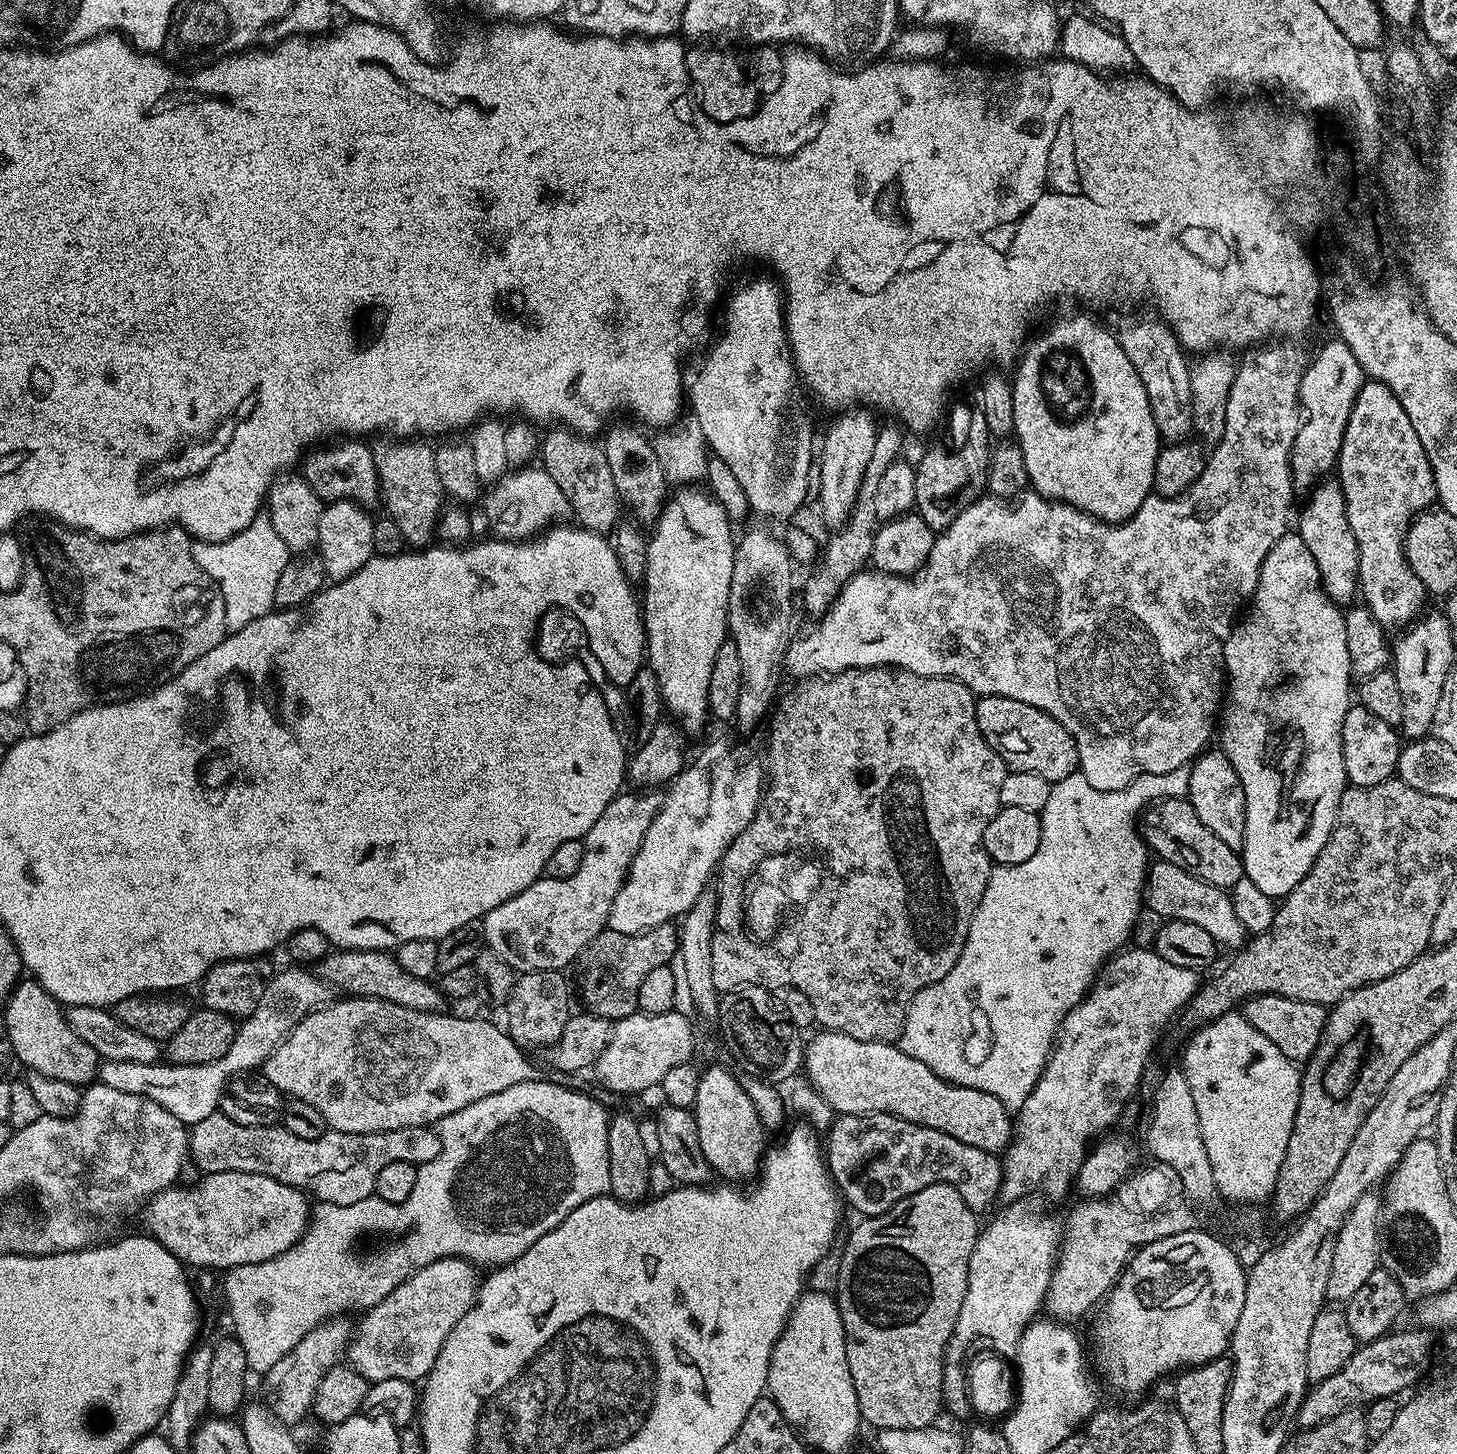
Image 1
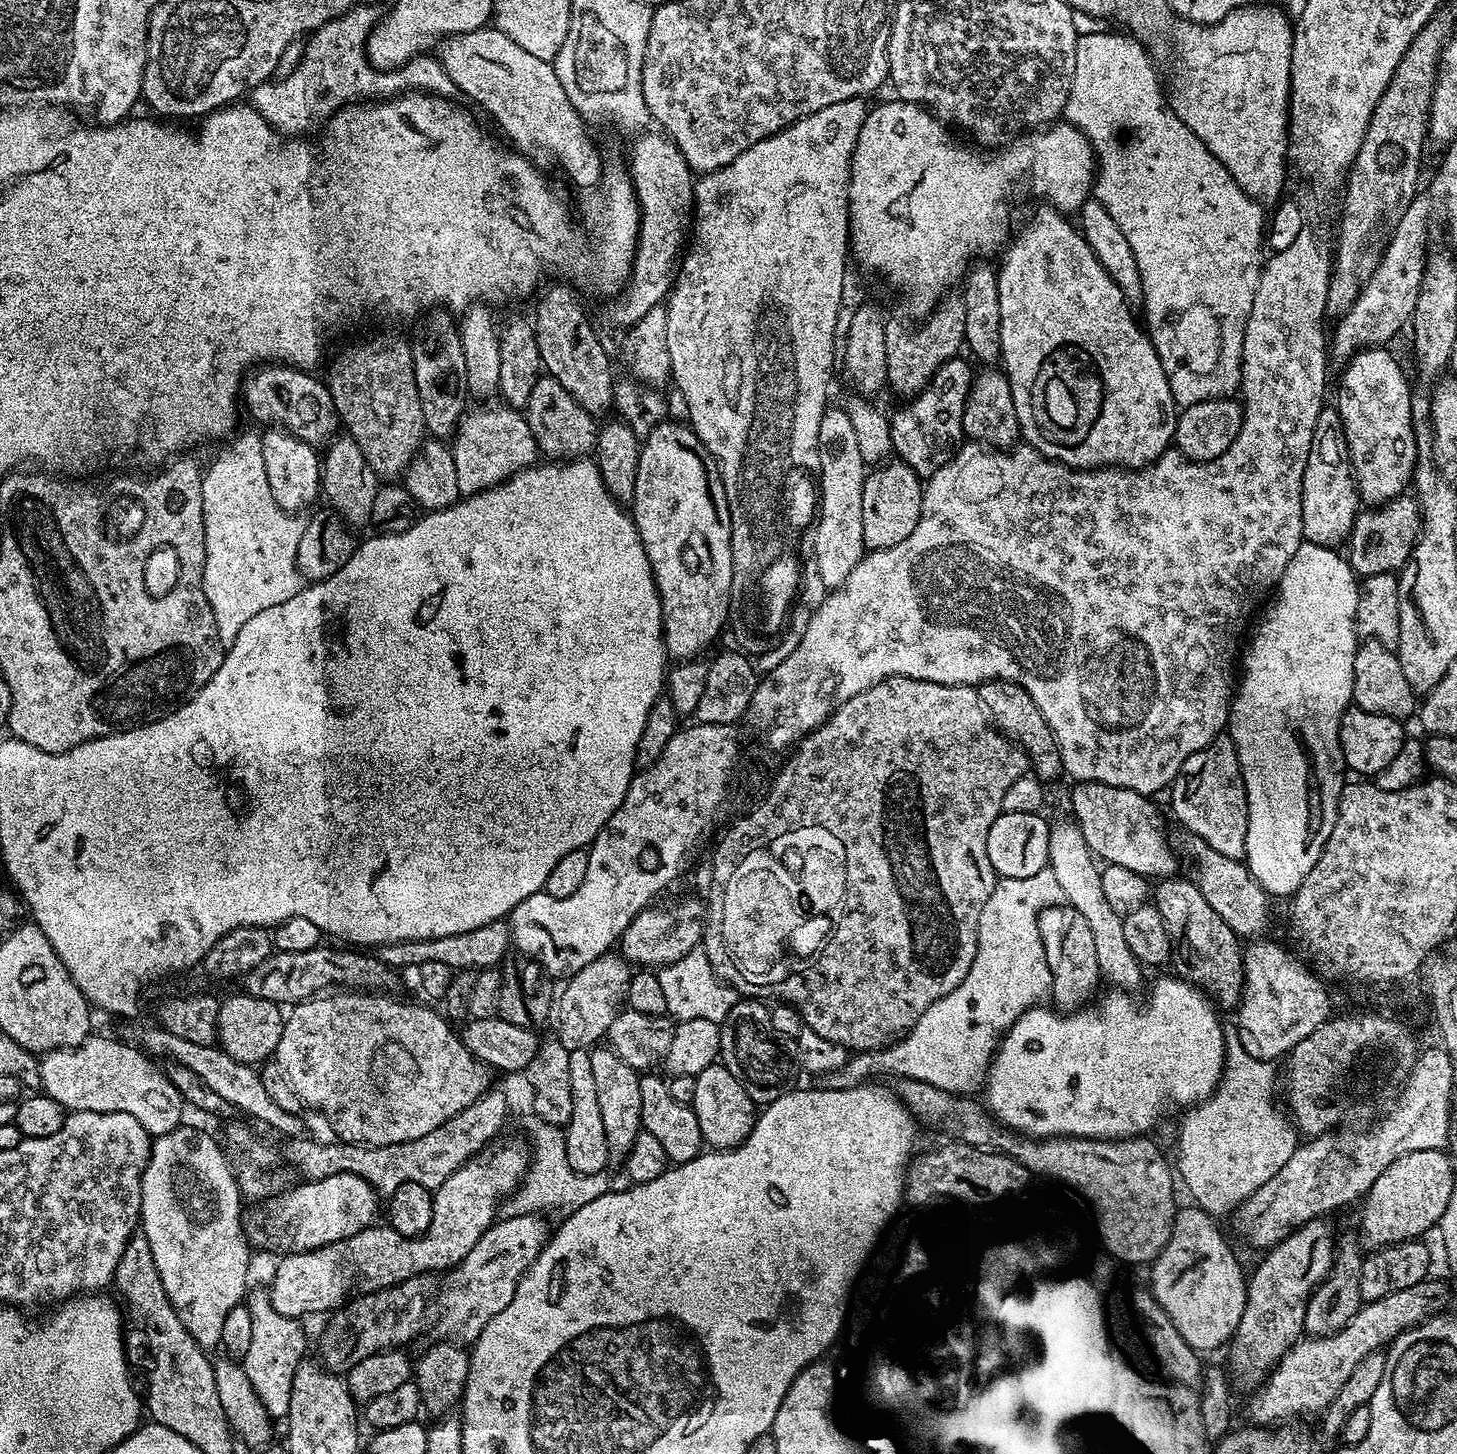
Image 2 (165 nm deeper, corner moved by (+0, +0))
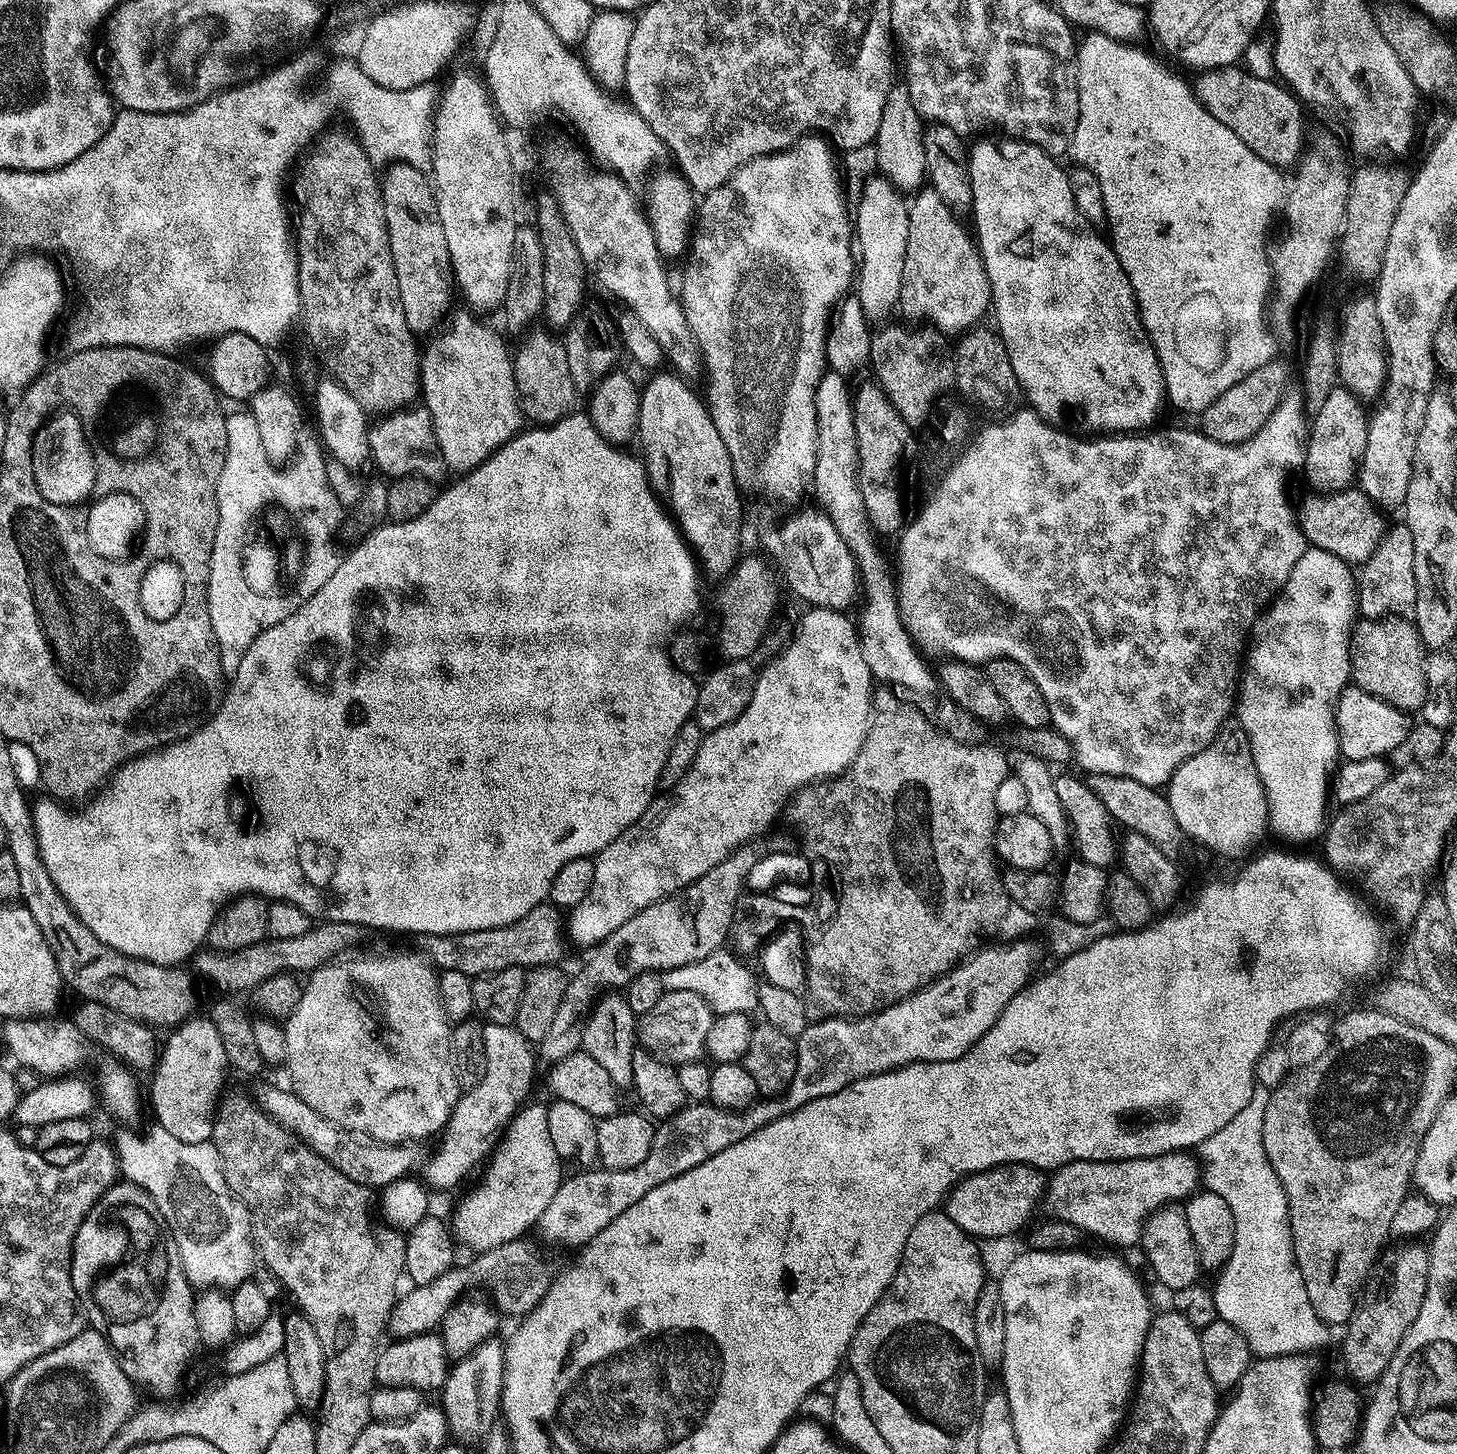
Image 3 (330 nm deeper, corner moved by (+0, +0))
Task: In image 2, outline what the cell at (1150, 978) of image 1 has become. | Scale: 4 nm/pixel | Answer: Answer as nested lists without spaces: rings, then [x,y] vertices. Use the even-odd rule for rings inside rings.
[[[1061,902],[1041,910],[1036,921],[1046,962],[1052,971],[1051,1003],[1064,1010],[1076,1010],[1087,1005],[1091,1001],[1088,999],[1095,994],[1096,987],[1102,984],[1102,977],[1098,954],[1094,954],[1094,933],[1086,918],[1082,918],[1082,914],[1078,914],[1078,910],[1074,910],[1071,904]]]

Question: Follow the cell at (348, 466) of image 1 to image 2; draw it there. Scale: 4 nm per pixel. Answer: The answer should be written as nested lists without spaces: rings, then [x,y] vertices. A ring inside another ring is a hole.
[[[291,366],[257,367],[242,385],[243,407],[248,407],[249,414],[256,420],[276,420],[272,422],[294,433],[302,442],[327,445],[341,431],[342,425],[327,383],[323,379],[315,380],[312,375],[311,371]]]

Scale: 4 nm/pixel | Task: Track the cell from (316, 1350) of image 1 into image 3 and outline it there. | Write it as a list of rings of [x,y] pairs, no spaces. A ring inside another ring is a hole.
[[[527,1239],[511,1240],[489,1252],[481,1252],[475,1257],[473,1264],[464,1264],[447,1268],[441,1276],[432,1282],[409,1287],[409,1292],[397,1299],[392,1313],[388,1316],[387,1331],[396,1338],[406,1336],[421,1336],[423,1332],[439,1329],[444,1316],[457,1300],[465,1295],[467,1288],[477,1284],[484,1292],[489,1292],[491,1303],[505,1317],[523,1318],[532,1312],[554,1279],[553,1273],[548,1273],[546,1265],[540,1261],[540,1256],[527,1244]]]

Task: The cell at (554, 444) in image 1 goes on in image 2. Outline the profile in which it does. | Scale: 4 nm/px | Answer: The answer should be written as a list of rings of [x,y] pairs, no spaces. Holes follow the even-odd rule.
[[[544,374],[539,377],[534,390],[530,393],[530,400],[526,409],[530,434],[534,434],[534,442],[541,453],[544,452],[549,461],[567,462],[577,458],[584,458],[596,447],[597,421],[558,382],[554,377]]]

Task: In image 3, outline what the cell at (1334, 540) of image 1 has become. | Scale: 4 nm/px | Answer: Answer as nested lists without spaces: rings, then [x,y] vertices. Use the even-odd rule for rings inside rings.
[[[1337,386],[1334,390],[1330,390],[1330,394],[1326,397],[1326,402],[1322,402],[1322,406],[1318,406],[1318,410],[1310,420],[1308,449],[1306,450],[1306,458],[1302,469],[1302,476],[1308,479],[1308,484],[1312,487],[1309,489],[1315,490],[1320,494],[1327,494],[1353,487],[1354,481],[1358,476],[1358,465],[1360,459],[1364,457],[1366,442],[1368,441],[1368,422],[1370,418],[1366,412],[1364,414],[1364,408],[1365,405],[1361,400],[1349,388],[1343,386]]]

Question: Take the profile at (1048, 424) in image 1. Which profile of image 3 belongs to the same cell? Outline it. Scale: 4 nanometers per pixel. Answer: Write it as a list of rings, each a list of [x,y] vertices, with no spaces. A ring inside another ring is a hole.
[[[992,144],[971,145],[968,154],[968,173],[970,186],[974,190],[971,223],[976,223],[974,240],[988,281],[992,283],[991,311],[996,311],[995,331],[1000,341],[1006,346],[1006,354],[1010,358],[1010,366],[1014,366],[1014,378],[1018,378],[1020,390],[1027,407],[1037,412],[1043,420],[1055,424],[1073,434],[1136,434],[1141,430],[1153,427],[1160,407],[1165,407],[1166,393],[1164,375],[1158,362],[1158,354],[1154,350],[1152,340],[1140,321],[1140,311],[1136,305],[1136,295],[1132,293],[1130,278],[1122,270],[1118,258],[1114,254],[1111,243],[1099,236],[1097,229],[1078,210],[1078,202],[1074,202],[1074,190],[1070,190],[1068,172],[1060,169],[1055,159],[1041,152],[1039,148],[1027,147],[1017,156],[1003,156]]]

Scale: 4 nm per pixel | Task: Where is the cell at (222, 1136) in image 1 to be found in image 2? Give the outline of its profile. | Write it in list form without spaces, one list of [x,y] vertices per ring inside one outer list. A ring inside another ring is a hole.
[[[489,1090],[483,1092],[470,1106],[466,1106],[466,1110],[442,1122],[438,1130],[422,1134],[422,1138],[377,1148],[367,1144],[323,1144],[320,1140],[296,1138],[289,1143],[292,1145],[288,1148],[288,1156],[292,1159],[293,1166],[304,1175],[302,1177],[305,1181],[321,1180],[345,1172],[362,1178],[384,1198],[392,1196],[394,1190],[398,1190],[398,1186],[406,1182],[416,1182],[418,1186],[435,1190],[442,1186],[442,1182],[446,1182],[446,1178],[450,1178],[450,1174],[458,1171],[463,1164],[467,1164],[473,1156],[481,1155],[493,1143],[491,1140],[499,1134],[507,1116],[507,1098],[500,1092]]]

